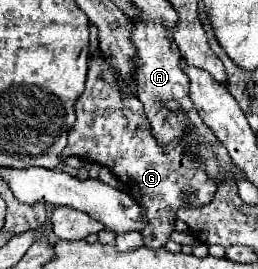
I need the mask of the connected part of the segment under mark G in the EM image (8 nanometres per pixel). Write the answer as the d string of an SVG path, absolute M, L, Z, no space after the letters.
M101 56L91 58L89 60L89 74L87 74L87 84L85 84L85 92L79 96L79 100L75 102L75 114L77 114L77 122L75 126L69 130L69 144L63 150L63 158L67 156L77 156L83 158L87 162L95 160L101 166L107 166L125 186L129 186L129 190L133 192L131 196L139 202L139 206L143 208L145 216L149 218L149 226L141 232L145 238L145 246L147 248L161 248L171 232L175 230L175 212L179 210L179 206L203 206L207 202L211 202L211 198L215 196L217 188L213 182L209 182L207 174L199 168L197 162L193 162L185 150L179 150L179 146L169 146L167 150L157 146L157 140L151 134L151 124L147 122L147 116L143 112L143 104L137 102L135 94L125 94L127 88L123 86L123 82L119 82L119 76L115 76L111 72L111 68L105 64L105 60Z

